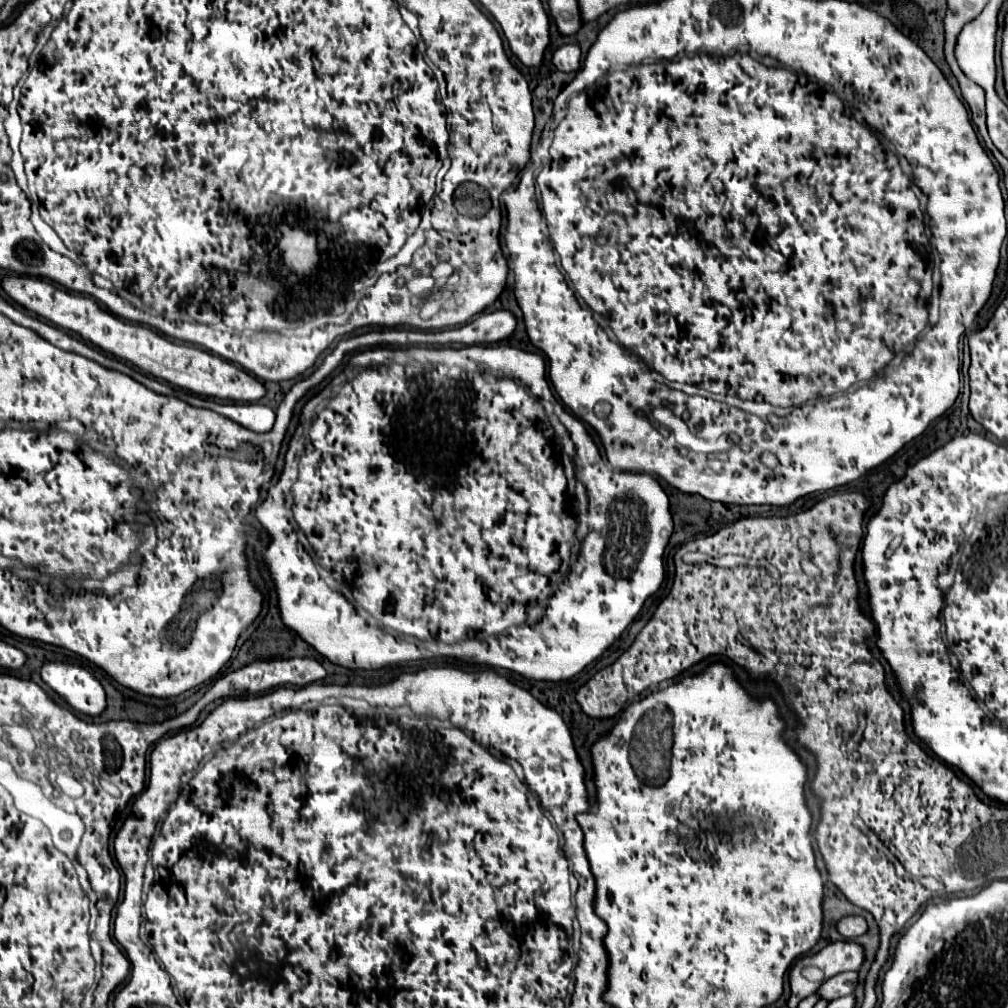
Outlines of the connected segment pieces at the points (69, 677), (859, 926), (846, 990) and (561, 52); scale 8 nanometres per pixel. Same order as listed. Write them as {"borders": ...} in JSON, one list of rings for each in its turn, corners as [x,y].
{"borders":[[[[45,663],[41,679],[77,713],[99,717],[107,707],[101,683],[93,677],[91,671],[79,665]]],[[[843,917],[837,921],[837,931],[845,939],[855,939],[867,931],[867,923],[863,917]]],[[[855,971],[839,973],[839,975],[823,981],[821,987],[817,989],[817,995],[819,995],[819,999],[833,1001],[833,999],[837,999],[837,997],[851,995],[851,993],[855,991],[855,985],[857,985],[857,973],[855,973]]],[[[563,45],[559,47],[553,57],[551,57],[551,63],[559,69],[559,71],[565,71],[565,73],[575,73],[579,69],[579,57],[581,57],[581,51],[577,45]]]]}

